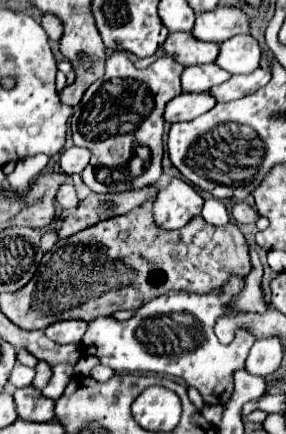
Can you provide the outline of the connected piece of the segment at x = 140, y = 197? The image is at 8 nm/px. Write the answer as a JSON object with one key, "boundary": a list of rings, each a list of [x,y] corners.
{"boundary":[[[148,185],[146,189],[138,189],[138,191],[124,191],[124,193],[90,193],[84,201],[80,201],[80,205],[74,211],[70,211],[64,217],[58,231],[60,239],[70,237],[100,221],[126,215],[134,207],[144,205],[156,193],[158,189],[154,185]]]}

